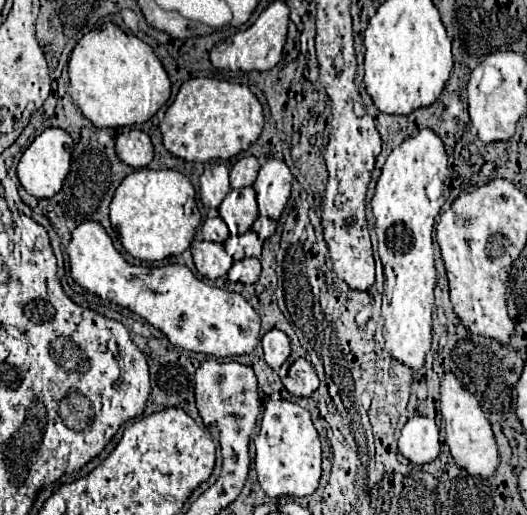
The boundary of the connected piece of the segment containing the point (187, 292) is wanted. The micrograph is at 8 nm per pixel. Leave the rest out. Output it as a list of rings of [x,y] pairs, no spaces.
[[[81,222],[71,234],[67,254],[71,276],[79,286],[129,308],[161,330],[175,346],[215,358],[227,358],[253,352],[259,340],[261,320],[241,294],[205,284],[183,264],[165,264],[155,268],[137,268],[129,264],[117,252],[111,236],[99,222]]]

